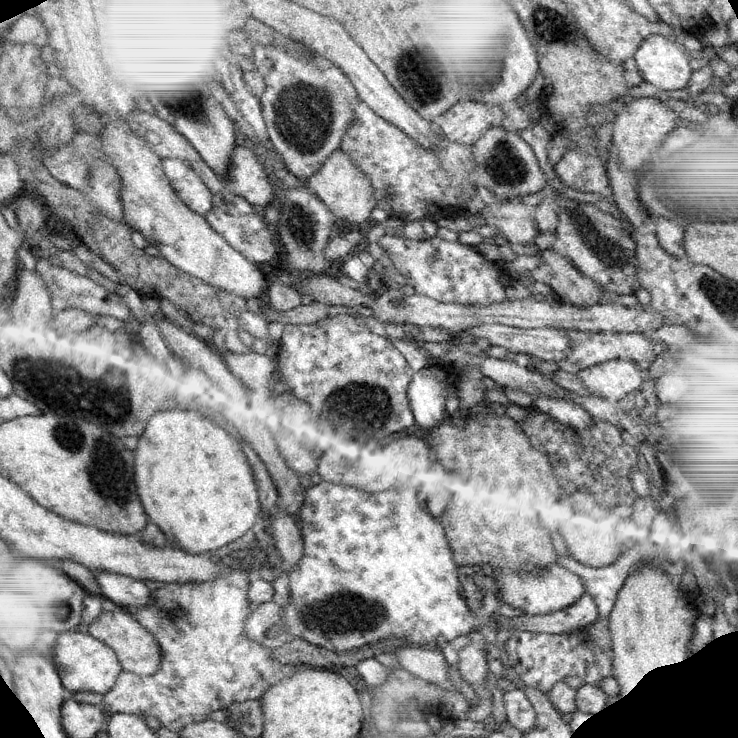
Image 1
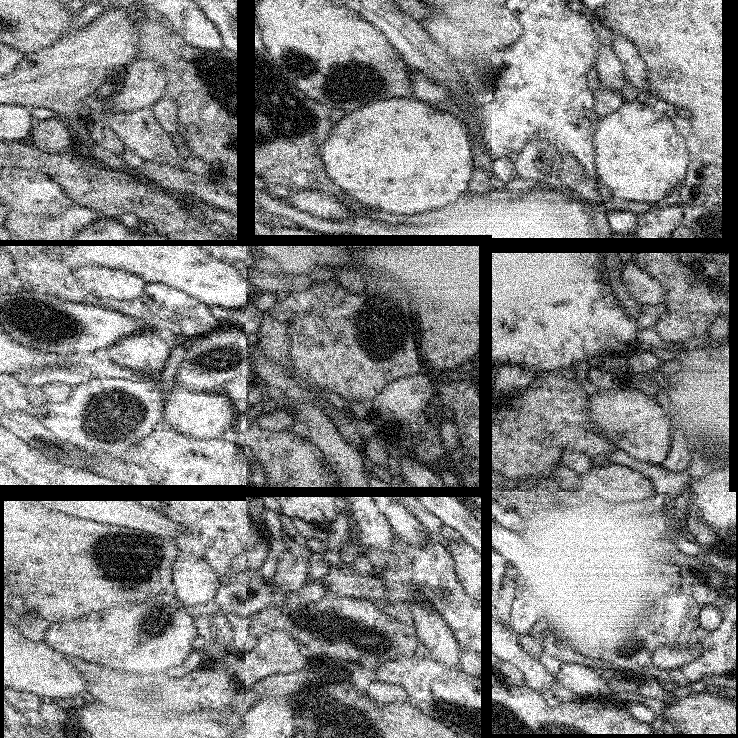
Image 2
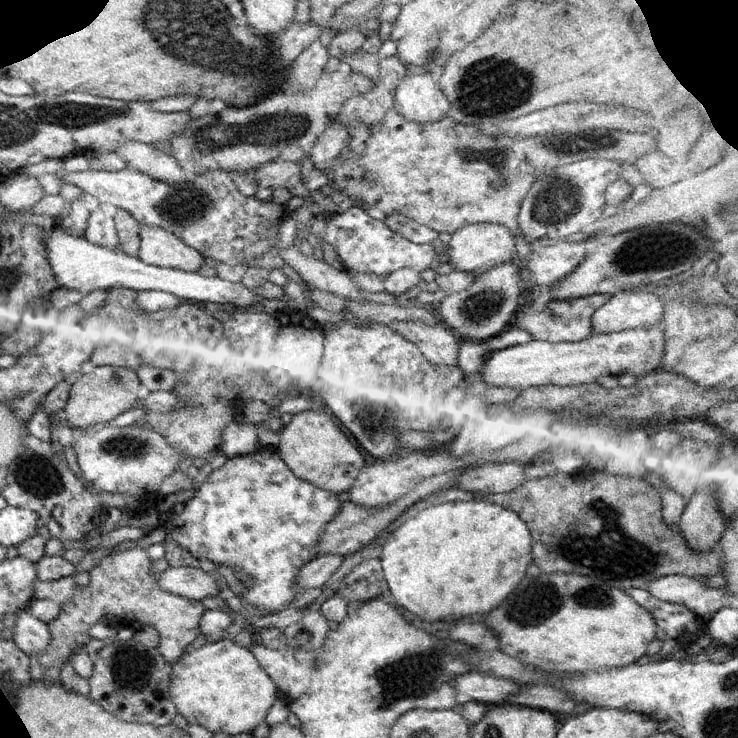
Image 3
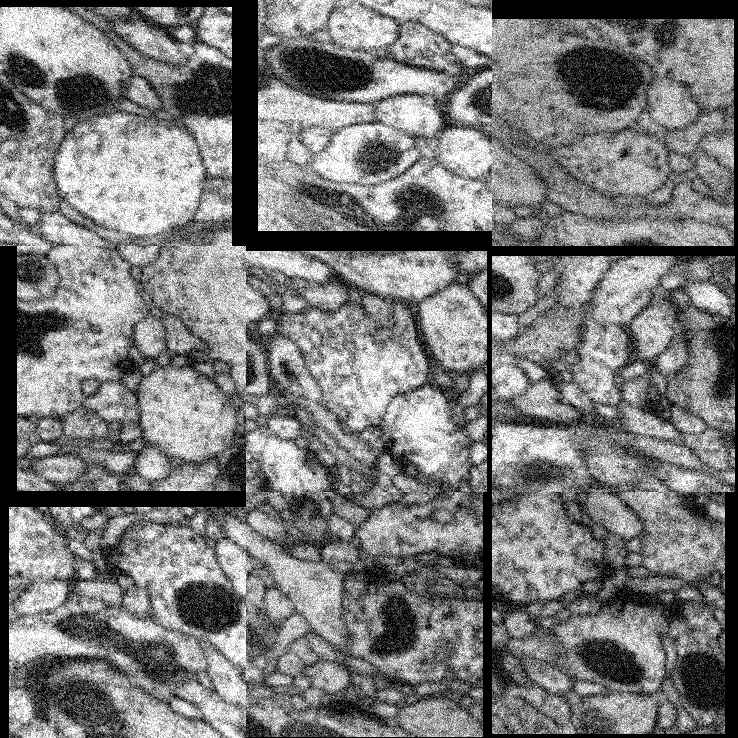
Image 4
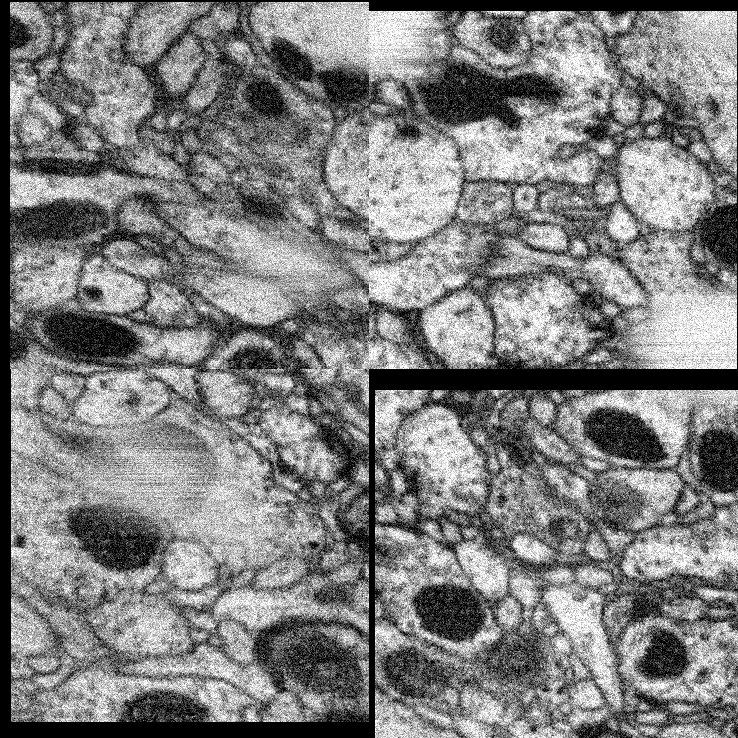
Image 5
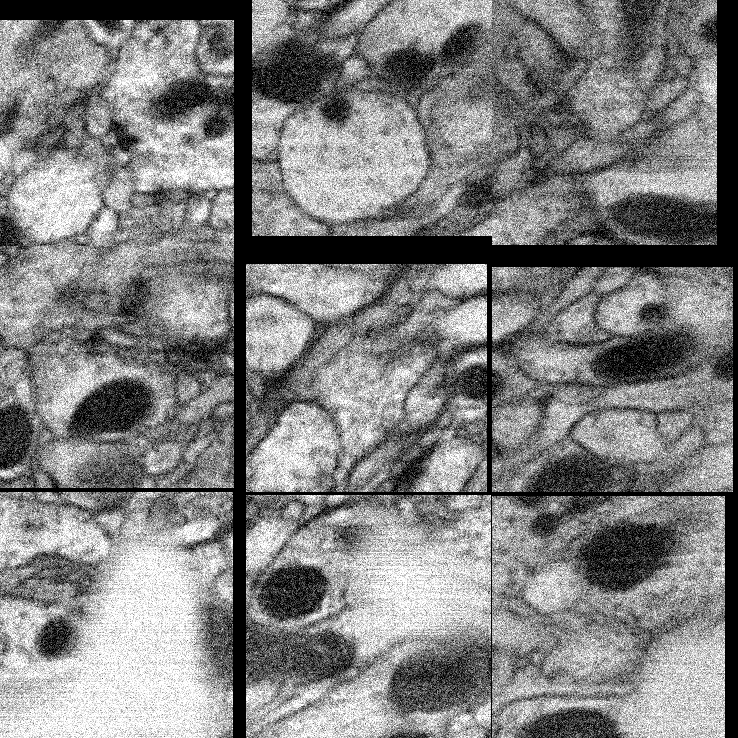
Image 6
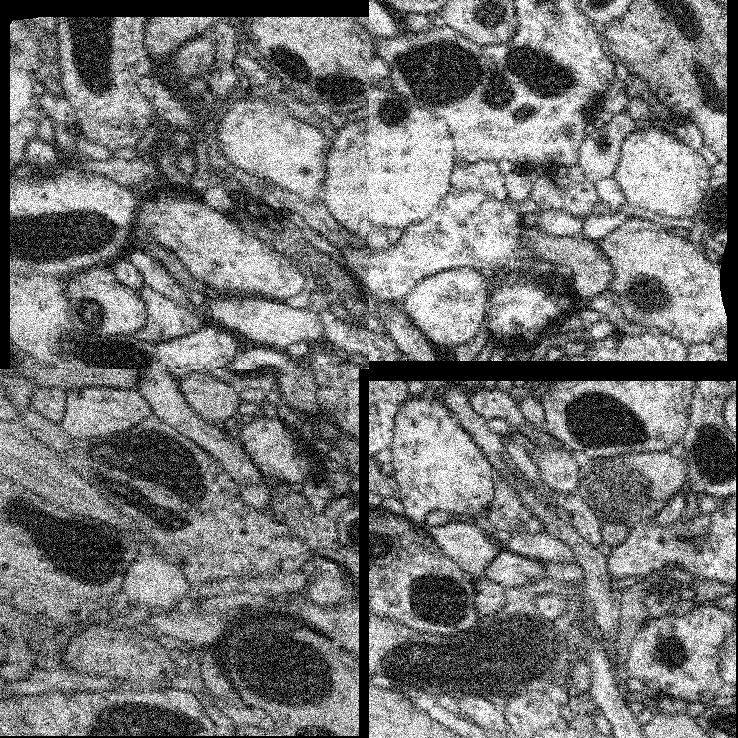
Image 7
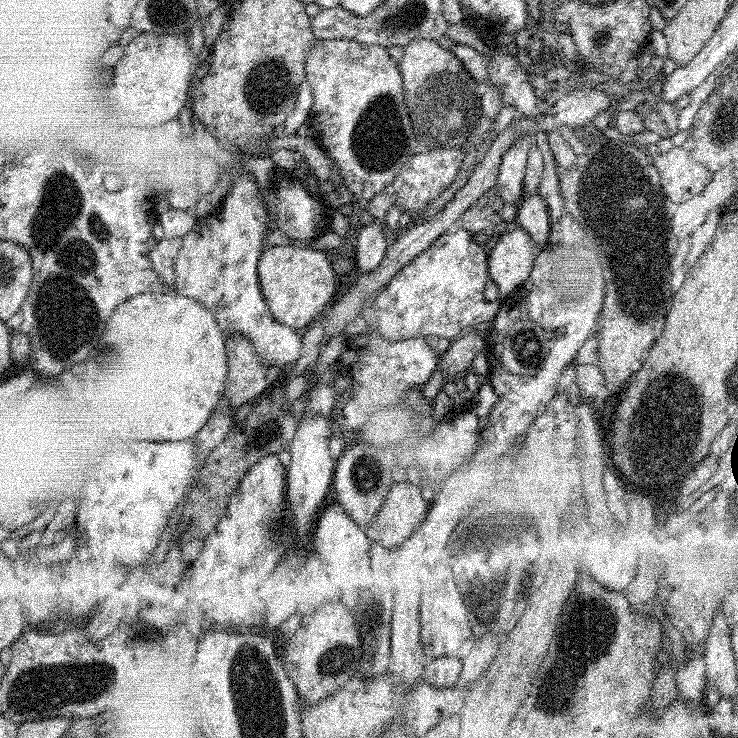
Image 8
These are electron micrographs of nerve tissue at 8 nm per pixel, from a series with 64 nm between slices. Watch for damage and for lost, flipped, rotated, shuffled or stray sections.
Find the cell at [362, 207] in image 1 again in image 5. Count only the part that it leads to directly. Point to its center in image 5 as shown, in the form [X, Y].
[226, 394]

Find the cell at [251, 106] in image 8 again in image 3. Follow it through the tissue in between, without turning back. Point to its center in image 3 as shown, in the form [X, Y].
[122, 590]

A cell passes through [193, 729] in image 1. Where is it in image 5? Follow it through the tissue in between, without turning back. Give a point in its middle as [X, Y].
[628, 105]

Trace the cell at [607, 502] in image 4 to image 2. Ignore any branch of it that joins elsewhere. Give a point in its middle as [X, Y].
[644, 288]

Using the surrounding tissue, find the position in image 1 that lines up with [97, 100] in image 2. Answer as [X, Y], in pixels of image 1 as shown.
[20, 267]

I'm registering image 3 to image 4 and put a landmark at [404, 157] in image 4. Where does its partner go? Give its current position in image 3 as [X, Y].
[531, 218]

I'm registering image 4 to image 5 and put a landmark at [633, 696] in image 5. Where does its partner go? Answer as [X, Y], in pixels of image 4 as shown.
[372, 675]

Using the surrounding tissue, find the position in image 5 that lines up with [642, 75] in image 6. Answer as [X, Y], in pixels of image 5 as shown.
[83, 78]

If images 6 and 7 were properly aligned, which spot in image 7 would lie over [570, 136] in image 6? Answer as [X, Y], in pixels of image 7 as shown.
[156, 154]

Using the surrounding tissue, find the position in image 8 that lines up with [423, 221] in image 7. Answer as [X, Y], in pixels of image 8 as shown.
[215, 317]

